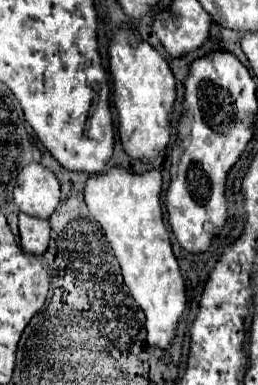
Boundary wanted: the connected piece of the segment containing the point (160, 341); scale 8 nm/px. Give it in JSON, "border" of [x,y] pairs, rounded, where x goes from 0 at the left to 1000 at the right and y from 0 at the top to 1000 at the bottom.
{"border":[[[442,431],[403,452],[341,457],[326,519],[349,556],[411,603],[512,774],[566,816],[574,888],[612,904],[651,904],[721,795],[721,758],[682,665],[667,655],[659,608],[628,571],[620,494],[628,457],[605,436],[527,452],[504,436]]]}

